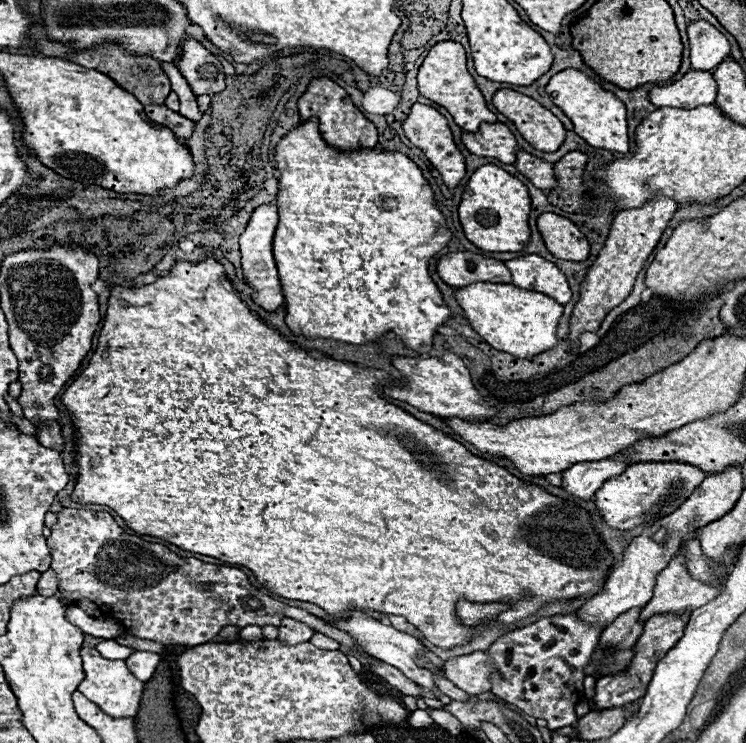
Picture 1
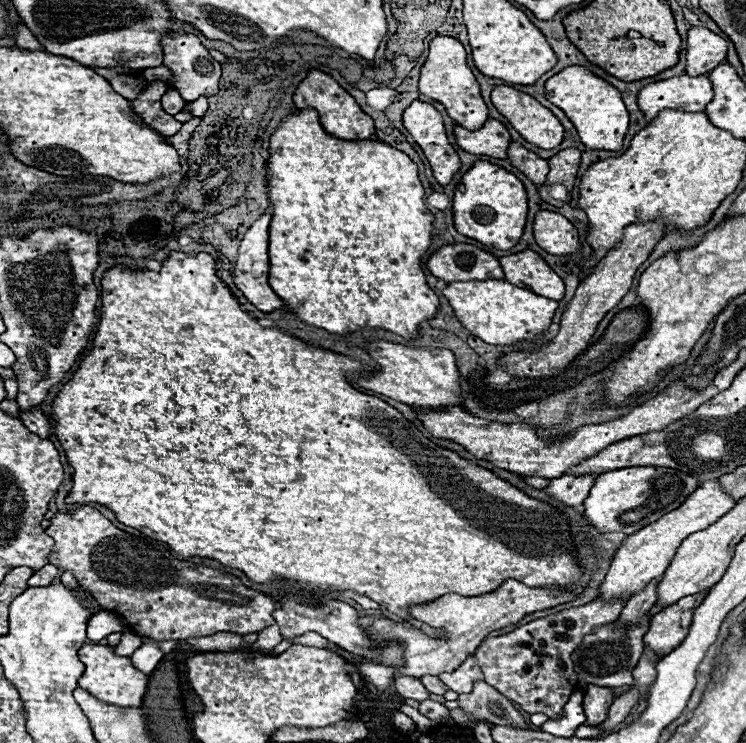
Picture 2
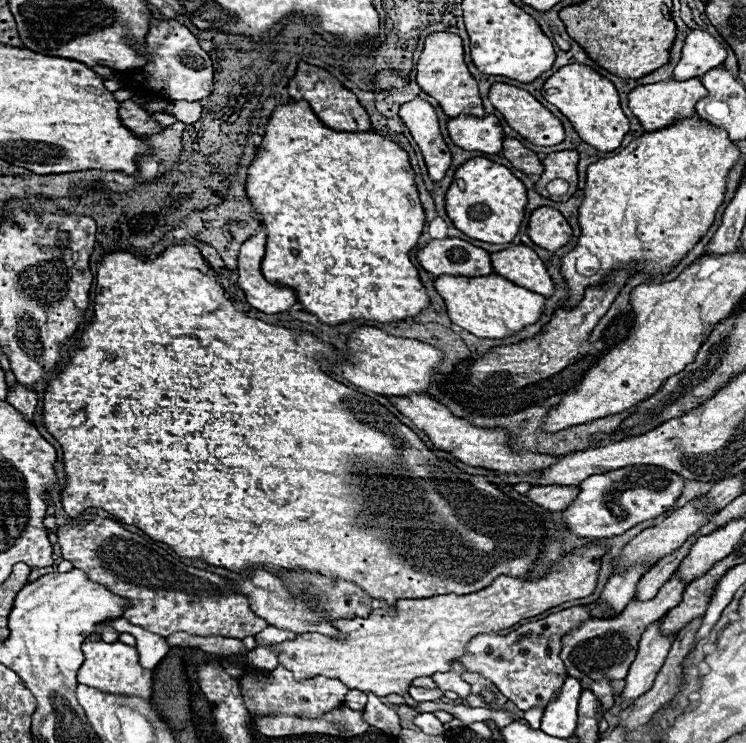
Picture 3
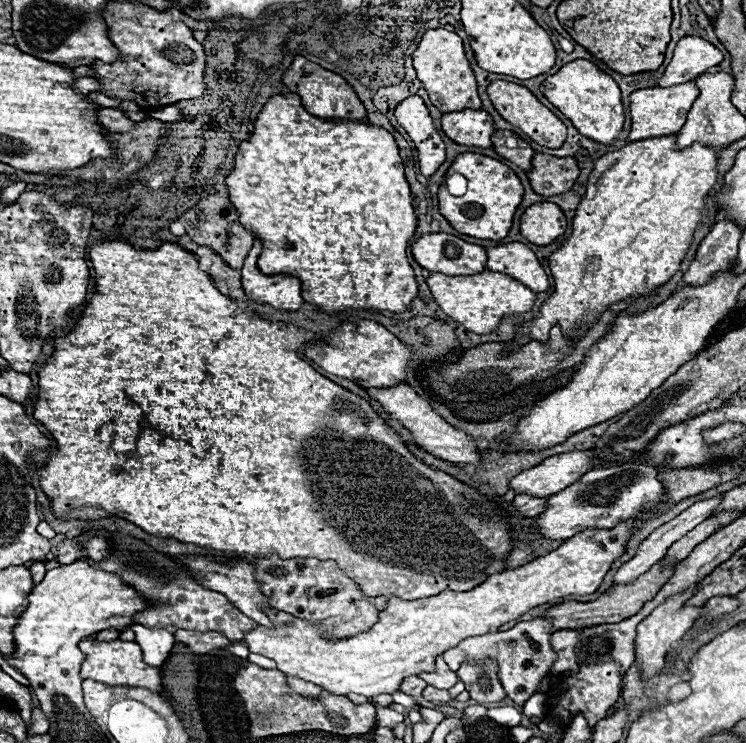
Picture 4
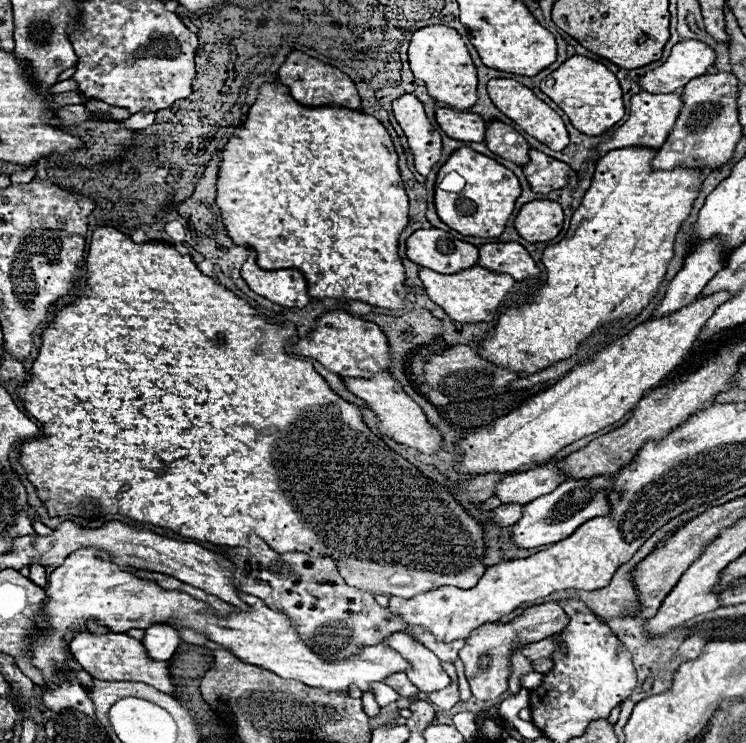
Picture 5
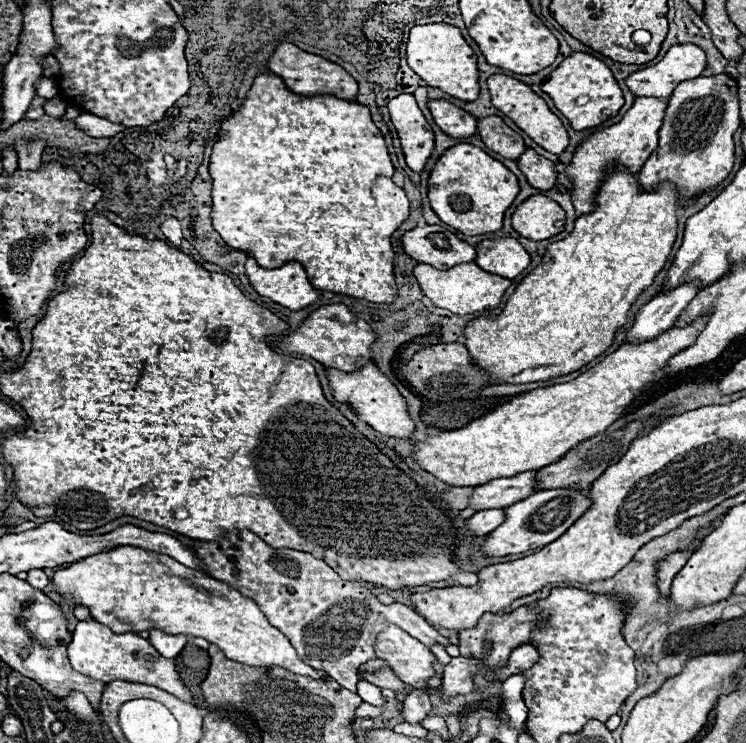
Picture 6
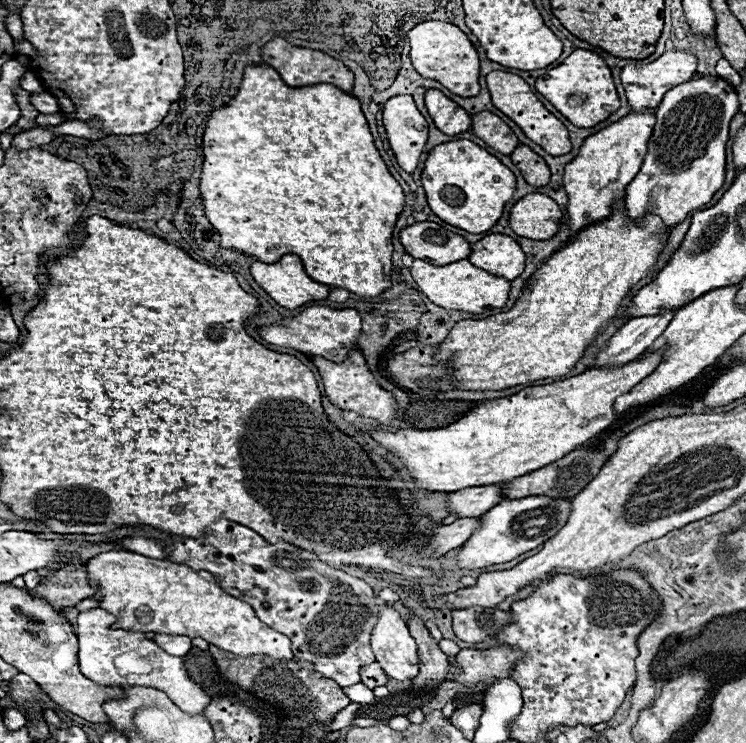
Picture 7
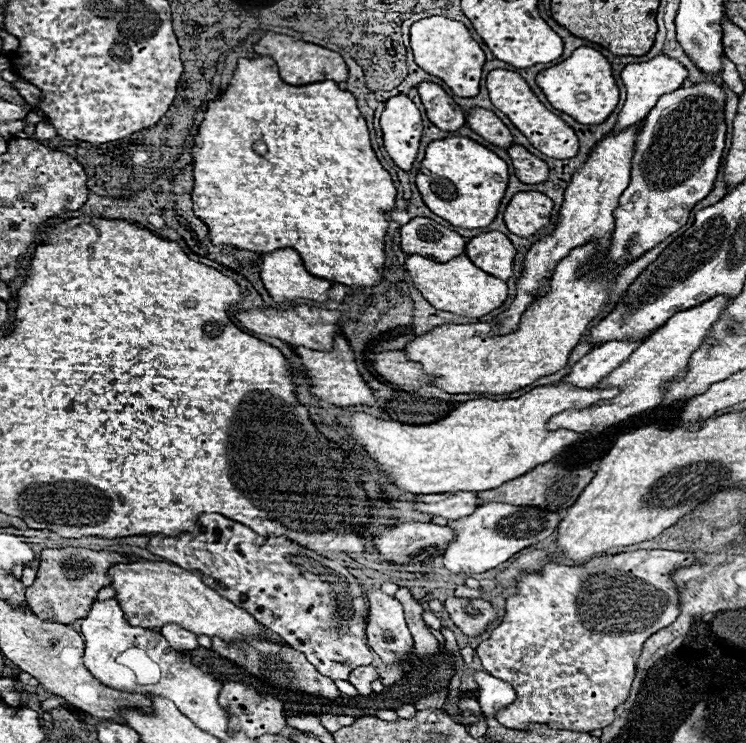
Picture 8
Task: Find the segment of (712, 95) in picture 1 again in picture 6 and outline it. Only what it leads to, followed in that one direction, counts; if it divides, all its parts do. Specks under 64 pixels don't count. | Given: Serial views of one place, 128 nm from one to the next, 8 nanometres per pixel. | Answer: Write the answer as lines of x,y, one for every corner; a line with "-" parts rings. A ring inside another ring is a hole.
636,98
632,108
624,114
624,118
618,124
612,124
600,132
594,132
588,136
578,150
574,152
572,162
566,168
566,176
572,182
572,204
576,208
576,216
594,212
594,196
604,182
604,176
608,174
608,168
614,164
620,168
630,170
632,174
640,172
642,164
648,160
650,152
654,152
658,144
658,130
662,126
666,102
660,98

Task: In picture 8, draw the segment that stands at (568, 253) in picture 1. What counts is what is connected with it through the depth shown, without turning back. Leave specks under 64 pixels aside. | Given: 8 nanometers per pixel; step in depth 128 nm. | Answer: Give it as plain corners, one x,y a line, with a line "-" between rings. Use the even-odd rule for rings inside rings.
518,192
504,210
504,222
516,236
532,236
550,222
554,202
542,192

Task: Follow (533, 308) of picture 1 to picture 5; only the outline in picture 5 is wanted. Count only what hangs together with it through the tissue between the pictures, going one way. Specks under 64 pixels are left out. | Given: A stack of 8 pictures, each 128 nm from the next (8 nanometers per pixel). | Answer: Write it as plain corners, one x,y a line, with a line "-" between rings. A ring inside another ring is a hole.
478,266
462,270
462,272
454,272
454,274
438,274
434,270
422,268
420,280
422,280
424,290
430,296
430,300
436,302
438,306
442,306
444,312
452,320
458,320
464,324
490,322
494,318
496,310
500,308
502,300
506,298
506,294
516,284
516,280
510,276
498,276
496,272
486,272
486,268
478,268

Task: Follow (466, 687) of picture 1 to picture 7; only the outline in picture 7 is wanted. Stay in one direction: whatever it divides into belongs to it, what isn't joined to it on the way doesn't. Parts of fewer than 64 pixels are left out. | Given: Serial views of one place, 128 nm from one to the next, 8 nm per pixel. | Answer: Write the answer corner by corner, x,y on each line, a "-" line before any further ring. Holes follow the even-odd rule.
382,608
378,614
378,624
372,630
372,650
376,654
376,662
382,666
382,670
396,678
396,680
412,680
418,674
418,652
414,638
410,636
406,622
400,618
400,614
394,608

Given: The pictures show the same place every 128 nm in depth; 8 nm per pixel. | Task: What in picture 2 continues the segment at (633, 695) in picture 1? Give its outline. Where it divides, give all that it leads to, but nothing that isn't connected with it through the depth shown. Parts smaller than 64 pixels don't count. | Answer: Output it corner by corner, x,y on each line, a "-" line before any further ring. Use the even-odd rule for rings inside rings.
700,592
696,596
684,596
676,604
652,616
650,630
644,634
644,644
662,656
672,652
686,638
694,610
702,604
704,596
706,592
-
588,686
584,694
584,714
586,714
586,726
600,726
606,716
608,708
614,702
612,690
602,686

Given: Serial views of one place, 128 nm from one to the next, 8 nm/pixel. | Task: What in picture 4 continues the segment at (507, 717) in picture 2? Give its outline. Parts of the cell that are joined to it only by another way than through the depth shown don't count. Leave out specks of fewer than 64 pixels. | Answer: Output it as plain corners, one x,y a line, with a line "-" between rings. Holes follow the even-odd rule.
488,658
482,664
462,662
462,666
456,674
462,678
462,682
466,684
466,690
470,692
472,700
476,700
478,704
500,702
502,698
506,698
506,692
500,684
500,678
498,678
496,660

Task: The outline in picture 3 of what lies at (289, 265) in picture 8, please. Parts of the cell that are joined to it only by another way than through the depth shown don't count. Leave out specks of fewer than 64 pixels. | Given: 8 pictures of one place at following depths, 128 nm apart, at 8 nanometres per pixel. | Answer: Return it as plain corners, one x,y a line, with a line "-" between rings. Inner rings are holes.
260,230
256,236
246,240
240,248
238,256
238,272
240,272
240,288
246,294
246,300
260,312
278,314
286,312
296,304
296,292
292,288
266,282
260,272
260,262
264,258
266,232

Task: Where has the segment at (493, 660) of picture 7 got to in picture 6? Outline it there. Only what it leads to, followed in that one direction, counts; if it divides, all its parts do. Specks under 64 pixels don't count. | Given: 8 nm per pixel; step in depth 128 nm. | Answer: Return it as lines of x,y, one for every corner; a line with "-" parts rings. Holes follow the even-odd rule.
522,644
518,648
512,650
508,664
502,670
494,670
494,672
486,672
486,680
506,680
508,676
520,674
526,668
530,668
530,664
534,664
534,660
538,660
538,652
534,646
530,644
-
458,656
452,658
450,664
444,668
444,678
442,678
442,698
450,698
456,694
470,694
474,692
474,676
480,674
482,664
472,658
472,656

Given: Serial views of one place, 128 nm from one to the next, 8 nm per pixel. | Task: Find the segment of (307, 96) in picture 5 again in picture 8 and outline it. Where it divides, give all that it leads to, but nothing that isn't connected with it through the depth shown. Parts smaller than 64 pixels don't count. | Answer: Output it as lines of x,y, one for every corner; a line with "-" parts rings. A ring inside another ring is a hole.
266,32
254,44
254,52
258,52
260,56
274,58
276,64
278,64
278,68
280,68
280,78
286,84
292,84
292,86
302,86
302,84
312,84
312,82
324,82
324,80
334,80
334,82
340,84
340,82
346,82
346,78
348,78
348,68
346,68
342,56
338,52
326,50
326,48
310,44
310,42
296,40
296,38
286,36
286,34

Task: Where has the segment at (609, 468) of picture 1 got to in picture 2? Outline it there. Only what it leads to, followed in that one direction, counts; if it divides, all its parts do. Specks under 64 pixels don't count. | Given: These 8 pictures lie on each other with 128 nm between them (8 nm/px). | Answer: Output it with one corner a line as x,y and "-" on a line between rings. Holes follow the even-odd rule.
560,476
558,480
550,480
546,488
542,488
552,498
564,502
566,506
580,506
586,500
596,476

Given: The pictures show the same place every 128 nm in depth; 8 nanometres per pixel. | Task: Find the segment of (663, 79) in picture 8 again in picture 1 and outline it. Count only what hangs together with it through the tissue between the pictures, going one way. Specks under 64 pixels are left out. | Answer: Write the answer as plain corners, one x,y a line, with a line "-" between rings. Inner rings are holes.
704,20
688,24
688,40
692,68
702,68
706,72
714,70
730,54
730,44
726,36

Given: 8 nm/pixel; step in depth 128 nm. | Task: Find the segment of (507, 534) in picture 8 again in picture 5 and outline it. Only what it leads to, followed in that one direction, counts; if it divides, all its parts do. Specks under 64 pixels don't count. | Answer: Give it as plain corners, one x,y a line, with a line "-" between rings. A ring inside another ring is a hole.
596,476
590,480
570,480
562,482
556,490
550,494
538,496
536,500
522,506
522,518
512,526
510,542
516,548
538,548
544,544
554,544
558,540
564,540
578,528
578,524
584,524
586,520
594,516
604,516
610,512
606,490
612,486
614,476

